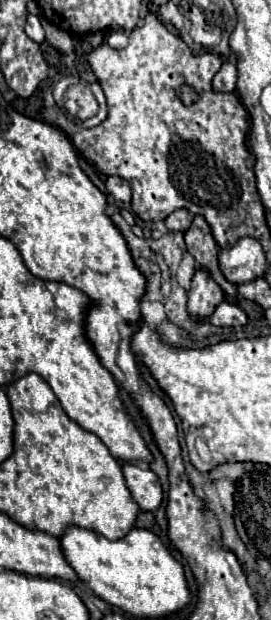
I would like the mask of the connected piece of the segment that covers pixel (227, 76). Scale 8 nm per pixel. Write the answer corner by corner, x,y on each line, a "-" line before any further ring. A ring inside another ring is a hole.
224,63
220,71
212,77
214,91
234,91
236,89
236,67
232,63

